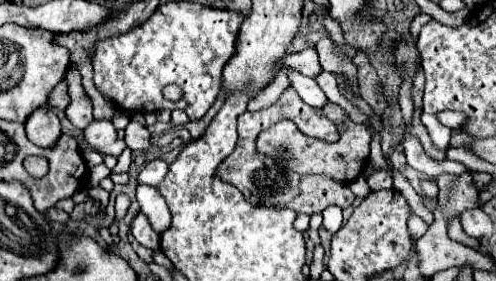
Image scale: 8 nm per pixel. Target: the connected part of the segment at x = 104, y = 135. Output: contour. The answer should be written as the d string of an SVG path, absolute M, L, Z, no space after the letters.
M91 121L85 129L83 129L83 139L91 145L91 149L105 153L105 155L113 155L119 157L121 151L125 149L125 141L121 141L117 137L117 131L113 127L111 121Z

